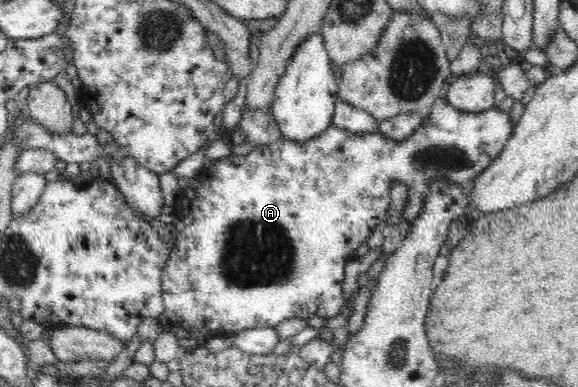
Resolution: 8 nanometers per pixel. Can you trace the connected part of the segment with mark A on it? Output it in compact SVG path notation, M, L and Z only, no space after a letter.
M445 96L438 99L425 115L428 118L424 120L421 128L405 142L392 141L378 131L364 134L352 133L331 125L322 134L318 134L316 138L310 138L308 142L294 142L283 138L277 142L254 148L246 155L230 154L227 157L222 157L214 161L214 164L208 168L201 168L195 177L190 178L189 185L177 195L174 212L178 221L169 225L174 232L174 244L169 247L169 257L165 262L161 278L161 292L163 292L161 298L163 298L165 312L159 319L164 328L176 336L180 347L192 350L202 345L209 336L223 332L235 334L251 328L275 328L280 322L288 320L288 318L307 319L308 317L322 316L322 318L329 319L341 314L340 309L344 304L344 297L342 297L344 266L357 256L356 249L370 238L372 228L378 222L383 221L386 224L387 210L392 205L392 198L390 197L392 181L402 181L408 190L410 188L424 190L424 186L436 179L446 179L450 183L465 186L472 182L473 178L480 174L480 171L483 171L496 158L497 154L500 154L513 134L514 127L508 111L493 108L478 113L464 112L448 105Z

